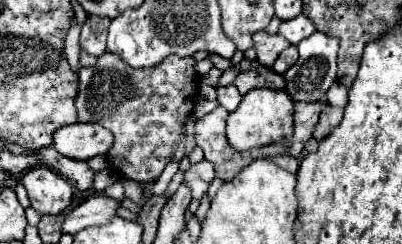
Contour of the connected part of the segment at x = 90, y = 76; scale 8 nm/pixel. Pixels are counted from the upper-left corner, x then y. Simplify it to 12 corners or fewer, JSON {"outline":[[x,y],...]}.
{"outline":[[195,59],[79,69],[77,113],[109,161],[157,181],[199,97]]}

